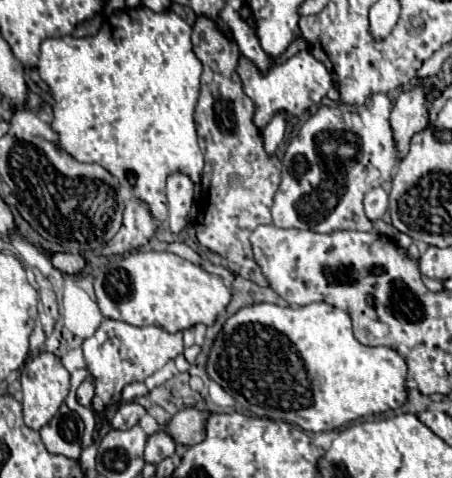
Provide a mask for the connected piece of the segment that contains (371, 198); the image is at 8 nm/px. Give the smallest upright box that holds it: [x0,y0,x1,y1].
[364,187,388,221]

